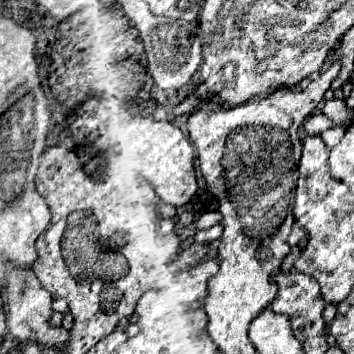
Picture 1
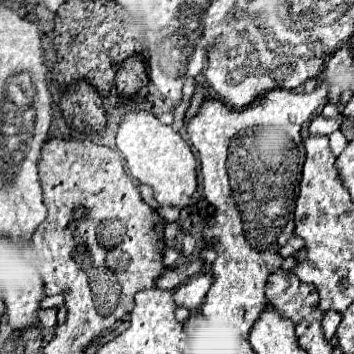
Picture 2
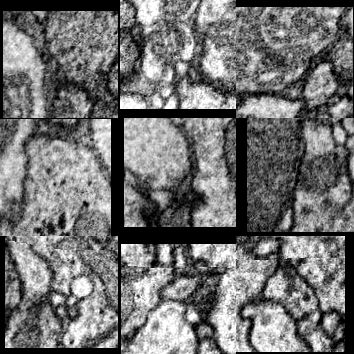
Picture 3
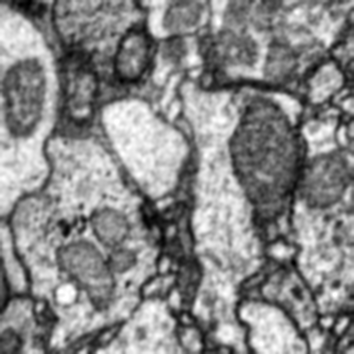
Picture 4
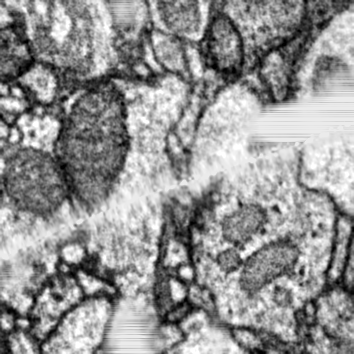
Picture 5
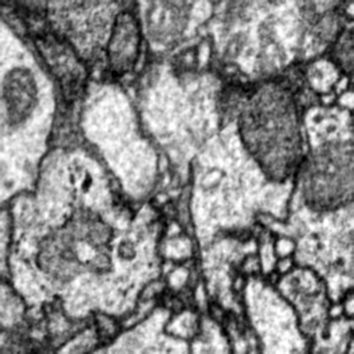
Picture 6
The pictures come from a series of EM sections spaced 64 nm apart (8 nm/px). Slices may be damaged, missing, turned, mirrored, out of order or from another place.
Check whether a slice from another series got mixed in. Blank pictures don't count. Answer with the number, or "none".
none

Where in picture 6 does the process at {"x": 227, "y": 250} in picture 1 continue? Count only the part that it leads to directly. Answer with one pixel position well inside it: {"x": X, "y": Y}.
{"x": 244, "y": 130}

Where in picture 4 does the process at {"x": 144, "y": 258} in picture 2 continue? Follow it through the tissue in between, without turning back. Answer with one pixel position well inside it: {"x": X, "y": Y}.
{"x": 57, "y": 233}

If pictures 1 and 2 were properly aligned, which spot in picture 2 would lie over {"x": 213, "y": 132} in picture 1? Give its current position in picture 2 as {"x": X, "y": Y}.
{"x": 215, "y": 139}

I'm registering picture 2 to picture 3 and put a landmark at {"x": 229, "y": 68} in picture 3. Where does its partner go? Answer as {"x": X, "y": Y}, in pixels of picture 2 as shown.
{"x": 238, "y": 78}

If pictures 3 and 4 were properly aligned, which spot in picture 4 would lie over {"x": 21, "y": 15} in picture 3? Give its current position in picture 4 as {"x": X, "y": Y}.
{"x": 29, "y": 5}

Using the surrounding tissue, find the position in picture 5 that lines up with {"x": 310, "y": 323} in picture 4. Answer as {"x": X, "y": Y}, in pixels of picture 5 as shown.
{"x": 38, "y": 325}

